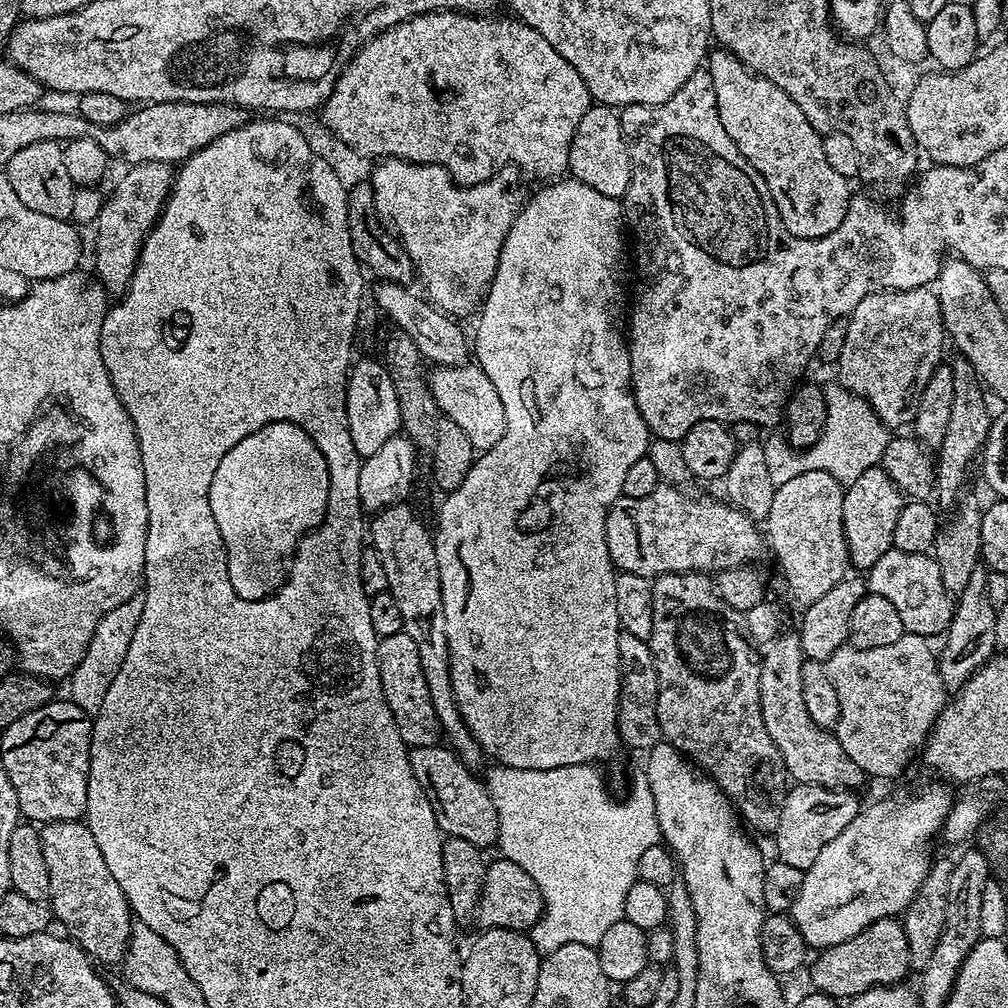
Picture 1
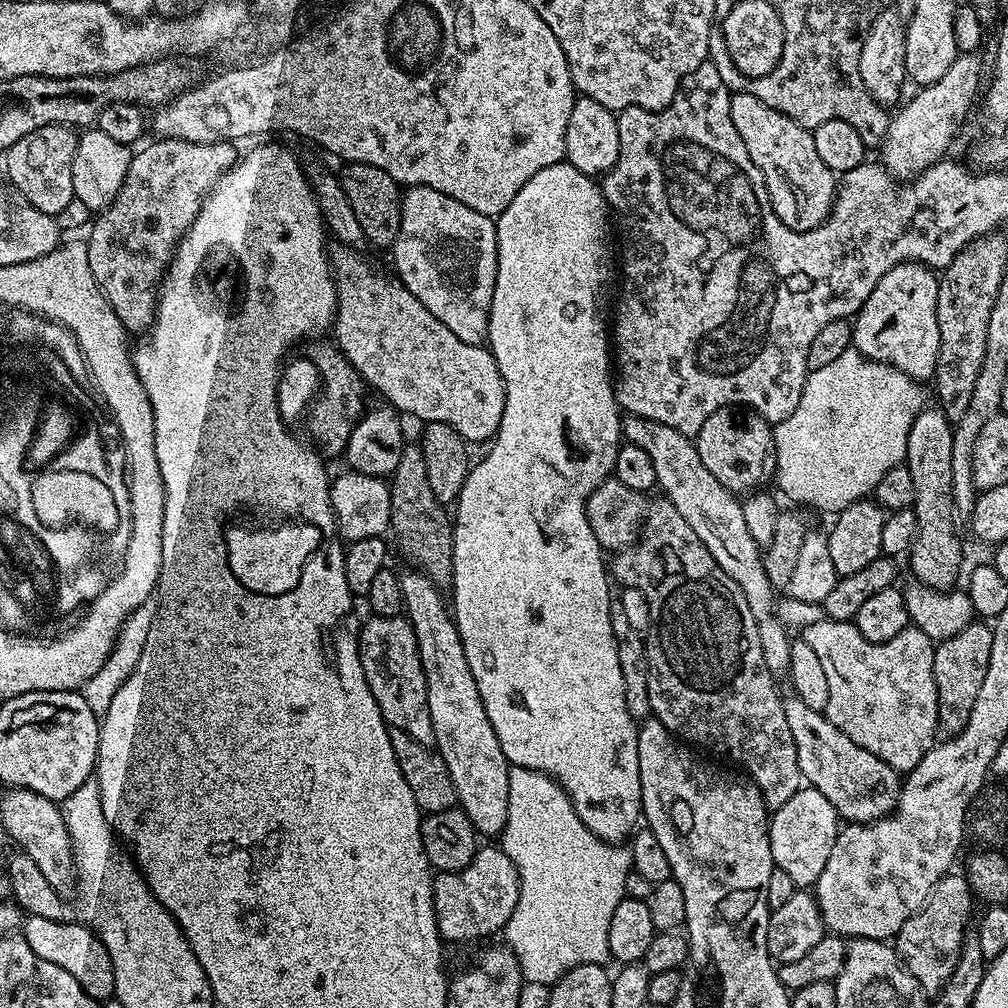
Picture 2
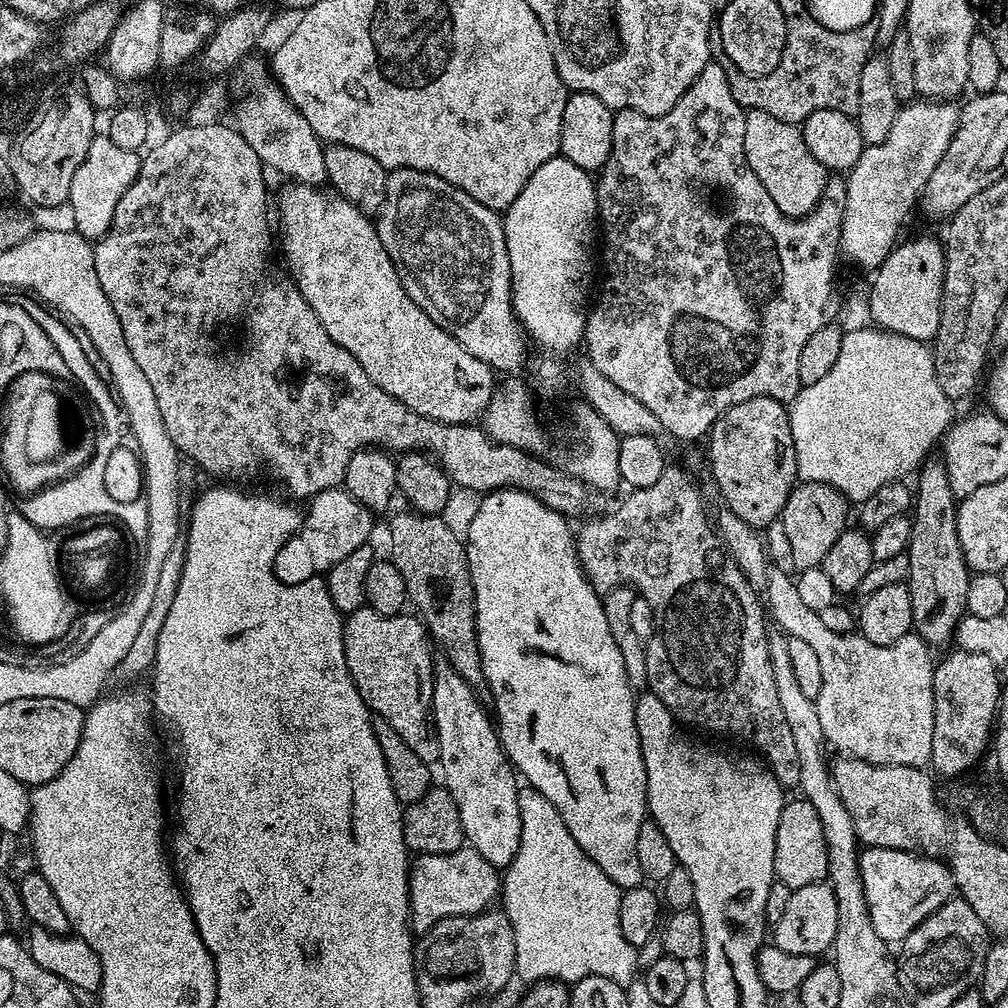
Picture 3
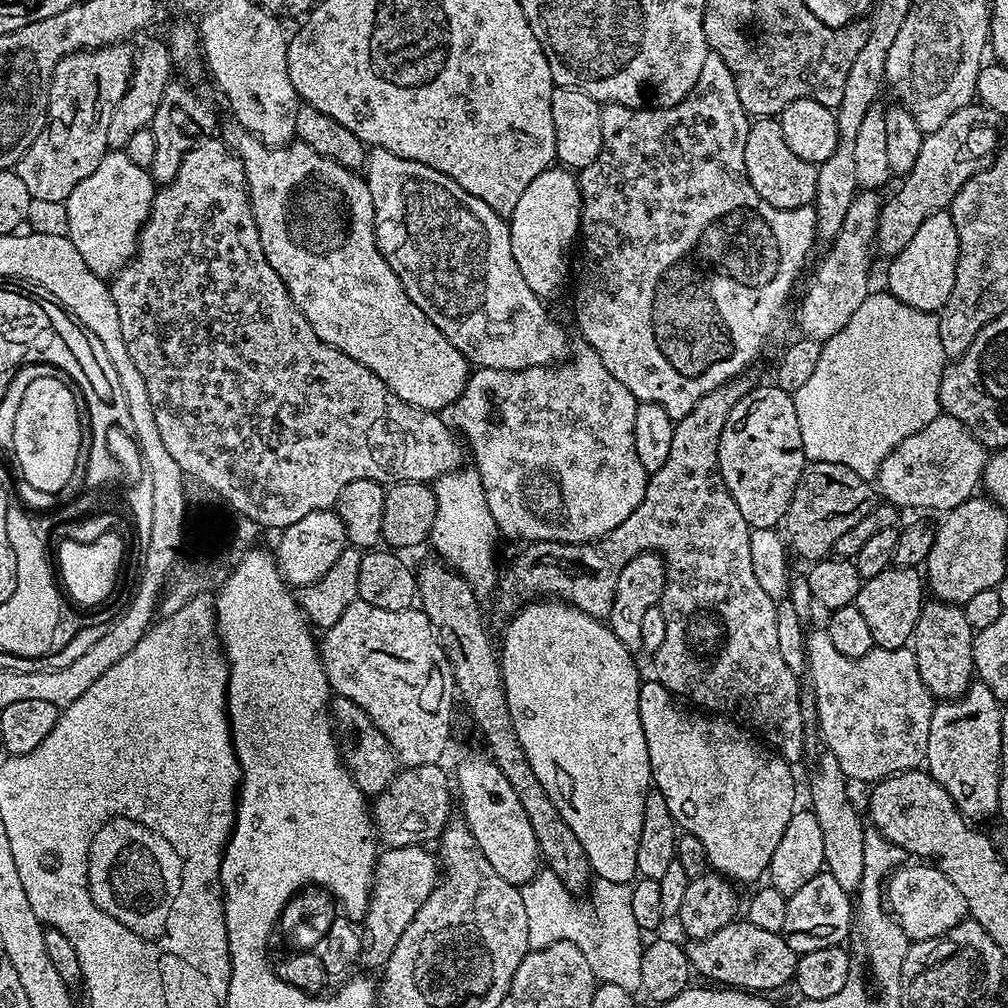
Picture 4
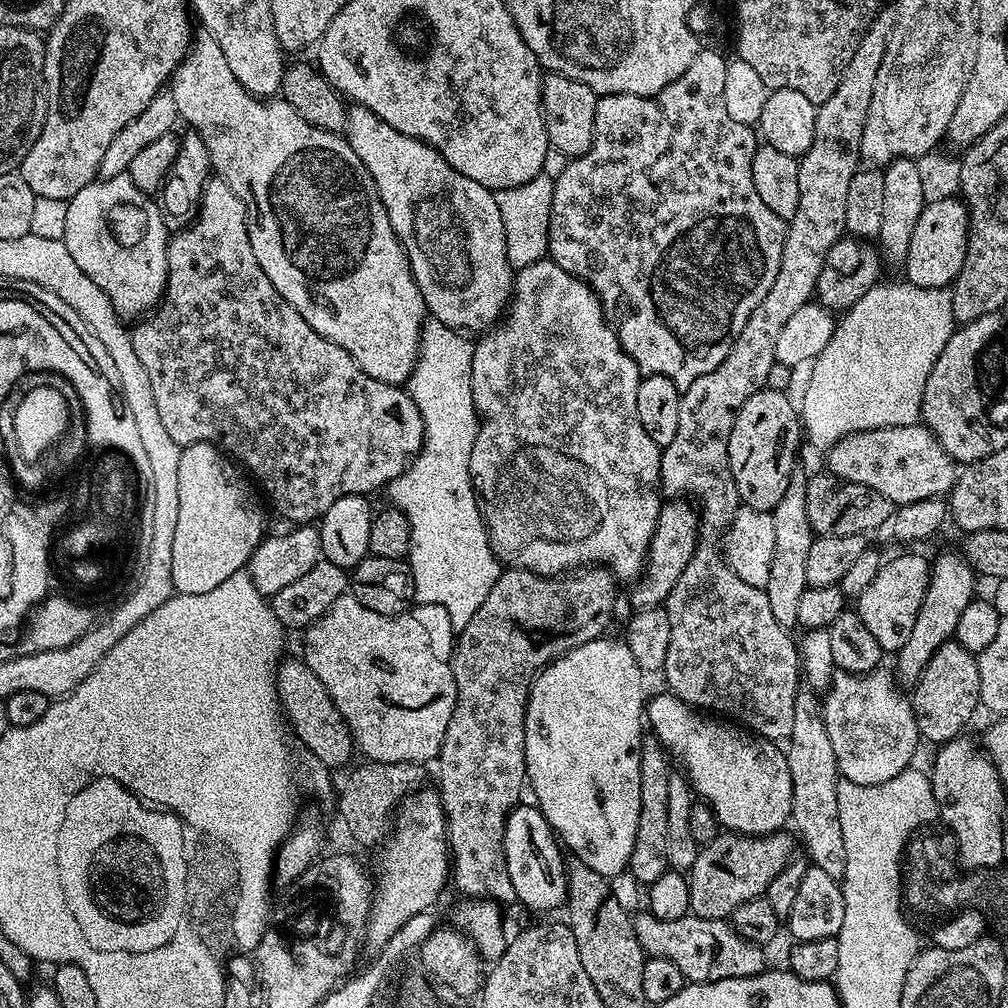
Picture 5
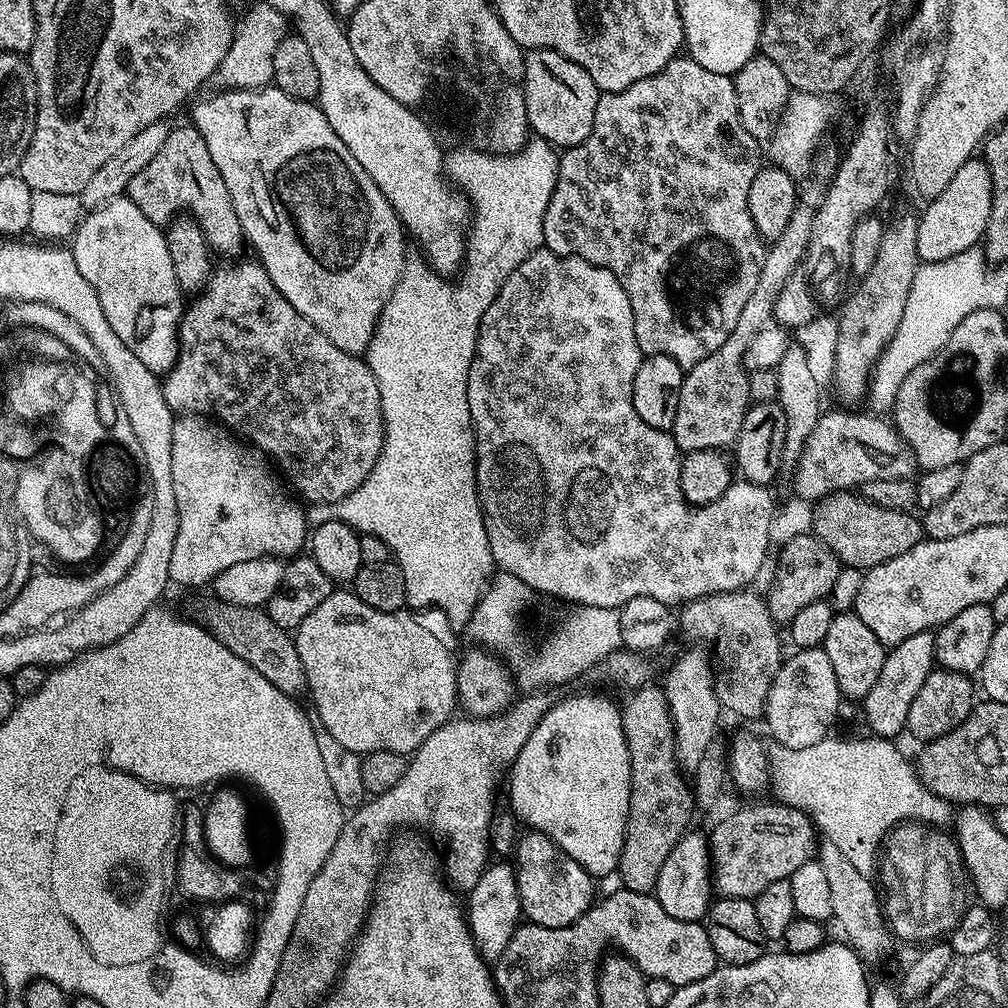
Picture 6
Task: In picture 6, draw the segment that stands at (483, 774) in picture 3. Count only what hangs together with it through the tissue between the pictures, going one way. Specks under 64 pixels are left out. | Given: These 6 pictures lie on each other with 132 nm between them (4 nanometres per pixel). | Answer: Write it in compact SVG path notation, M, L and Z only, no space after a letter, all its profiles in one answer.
M531 830L525 833L514 845L514 879L520 895L520 911L531 923L538 926L570 926L575 920L582 918L582 914L586 914L594 903L593 877L546 834Z

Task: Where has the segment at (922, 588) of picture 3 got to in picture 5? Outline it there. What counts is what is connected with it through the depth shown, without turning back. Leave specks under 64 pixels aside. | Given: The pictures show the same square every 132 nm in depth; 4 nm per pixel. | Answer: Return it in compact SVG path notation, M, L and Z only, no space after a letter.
M954 638L947 640L942 646L938 646L934 658L926 662L926 670L922 670L922 674L916 679L910 699L918 730L927 743L929 740L932 746L939 746L961 735L967 729L964 727L971 722L976 708L981 707L977 657Z

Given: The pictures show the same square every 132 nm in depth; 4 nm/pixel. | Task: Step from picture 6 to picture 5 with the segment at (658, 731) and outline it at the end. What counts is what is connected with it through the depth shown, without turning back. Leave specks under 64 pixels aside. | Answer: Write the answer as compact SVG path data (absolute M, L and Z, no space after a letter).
M645 734L640 739L640 809L638 810L638 832L634 834L634 852L630 854L628 871L641 886L647 886L658 882L664 872L669 871L666 852L666 829L669 817L669 781L672 776L670 768L670 757L660 745L660 740L651 734Z

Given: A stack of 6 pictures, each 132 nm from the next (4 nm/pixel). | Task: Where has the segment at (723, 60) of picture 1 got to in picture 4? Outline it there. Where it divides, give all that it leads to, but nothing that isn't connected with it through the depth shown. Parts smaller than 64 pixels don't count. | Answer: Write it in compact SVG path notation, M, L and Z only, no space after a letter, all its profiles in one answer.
M756 118L749 123L746 134L746 174L750 178L750 186L754 186L760 197L770 202L770 206L809 207L816 198L816 169L817 165L806 162L806 158L798 158L798 154L786 146L779 119Z

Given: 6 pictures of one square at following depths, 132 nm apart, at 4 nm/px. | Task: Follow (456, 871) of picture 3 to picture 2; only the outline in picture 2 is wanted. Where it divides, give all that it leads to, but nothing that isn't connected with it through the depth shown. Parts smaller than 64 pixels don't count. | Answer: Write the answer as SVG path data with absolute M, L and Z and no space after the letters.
M499 846L481 847L470 862L470 866L457 872L439 873L432 881L432 889L434 890L434 910L441 941L480 940L483 936L492 936L495 932L500 934L505 931L511 915L514 914L514 906L518 906L520 879L514 862L510 862L510 858L504 853L503 848Z

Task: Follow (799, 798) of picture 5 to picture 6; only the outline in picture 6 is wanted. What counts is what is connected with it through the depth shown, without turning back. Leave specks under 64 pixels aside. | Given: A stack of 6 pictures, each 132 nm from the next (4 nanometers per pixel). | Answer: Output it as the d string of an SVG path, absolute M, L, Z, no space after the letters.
M823 839L819 843L816 859L822 865L829 881L830 895L833 899L833 919L835 923L840 923L841 930L848 935L847 943L862 958L872 956L878 960L882 959L891 950L894 936L889 929L888 921L885 920L883 905L873 879L855 869L846 854L828 839Z

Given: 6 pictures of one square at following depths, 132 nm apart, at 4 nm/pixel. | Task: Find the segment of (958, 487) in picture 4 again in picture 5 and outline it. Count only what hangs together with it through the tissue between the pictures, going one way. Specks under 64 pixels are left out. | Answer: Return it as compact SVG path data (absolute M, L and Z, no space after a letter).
M923 423L886 426L851 432L827 449L827 471L841 482L854 482L878 490L894 506L922 502L922 498L947 497L956 484L958 465Z

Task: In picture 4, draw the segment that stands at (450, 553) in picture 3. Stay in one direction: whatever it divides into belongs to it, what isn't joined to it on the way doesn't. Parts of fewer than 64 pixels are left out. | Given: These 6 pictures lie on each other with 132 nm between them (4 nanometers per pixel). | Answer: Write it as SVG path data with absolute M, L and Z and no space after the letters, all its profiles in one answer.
M436 558L426 561L418 568L416 590L419 607L430 618L438 642L444 647L444 653L452 667L459 699L462 704L464 700L469 714L476 722L480 736L484 739L483 747L487 755L496 763L498 770L506 774L506 782L510 782L518 802L522 802L526 818L530 818L530 826L538 838L541 861L546 865L547 871L560 879L568 892L580 894L584 887L585 891L593 883L592 867L586 858L586 850L582 850L582 842L574 838L574 830L566 826L566 818L558 814L558 806L550 802L550 794L546 794L542 782L538 782L538 774L534 774L530 758L526 758L526 750L522 750L522 742L518 742L518 734L514 734L514 722L510 718L506 702L498 652L494 644L492 648L492 642L488 638L484 612L476 601L476 590L466 582L466 578L462 578L453 568Z

